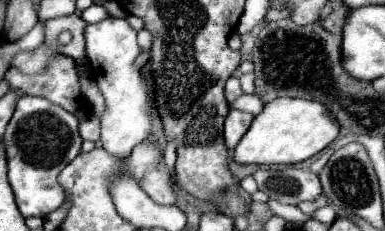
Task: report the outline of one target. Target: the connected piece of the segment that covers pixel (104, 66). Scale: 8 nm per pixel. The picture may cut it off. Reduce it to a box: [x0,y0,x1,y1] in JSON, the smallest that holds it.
[84,18,150,162]

